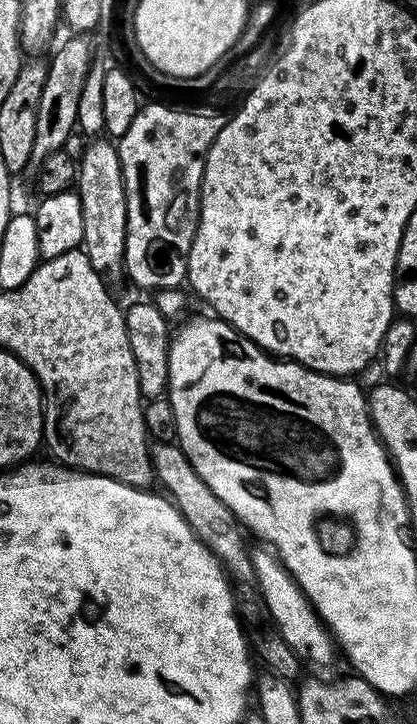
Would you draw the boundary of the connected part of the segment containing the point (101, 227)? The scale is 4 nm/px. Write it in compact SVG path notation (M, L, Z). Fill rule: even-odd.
M96 138L79 161L76 190L83 206L84 243L82 250L111 294L111 300L126 312L142 300L139 289L130 288L126 275L126 226L128 198L124 186L124 173L117 145L108 138Z

